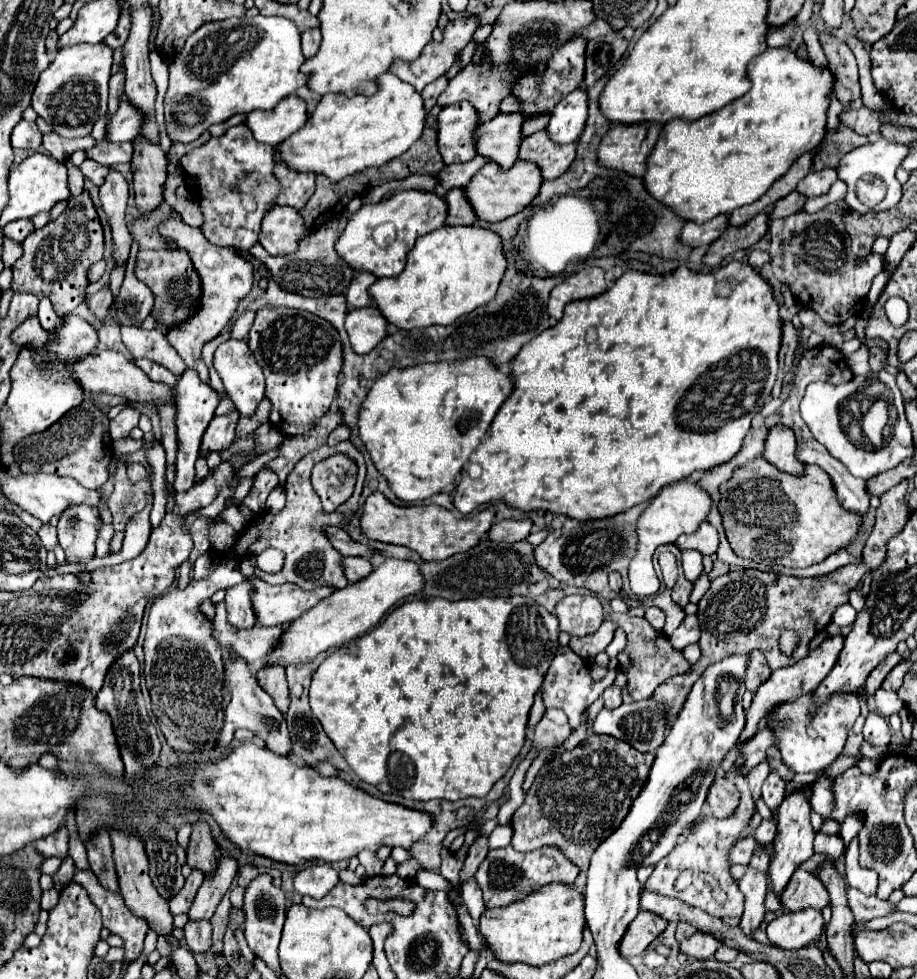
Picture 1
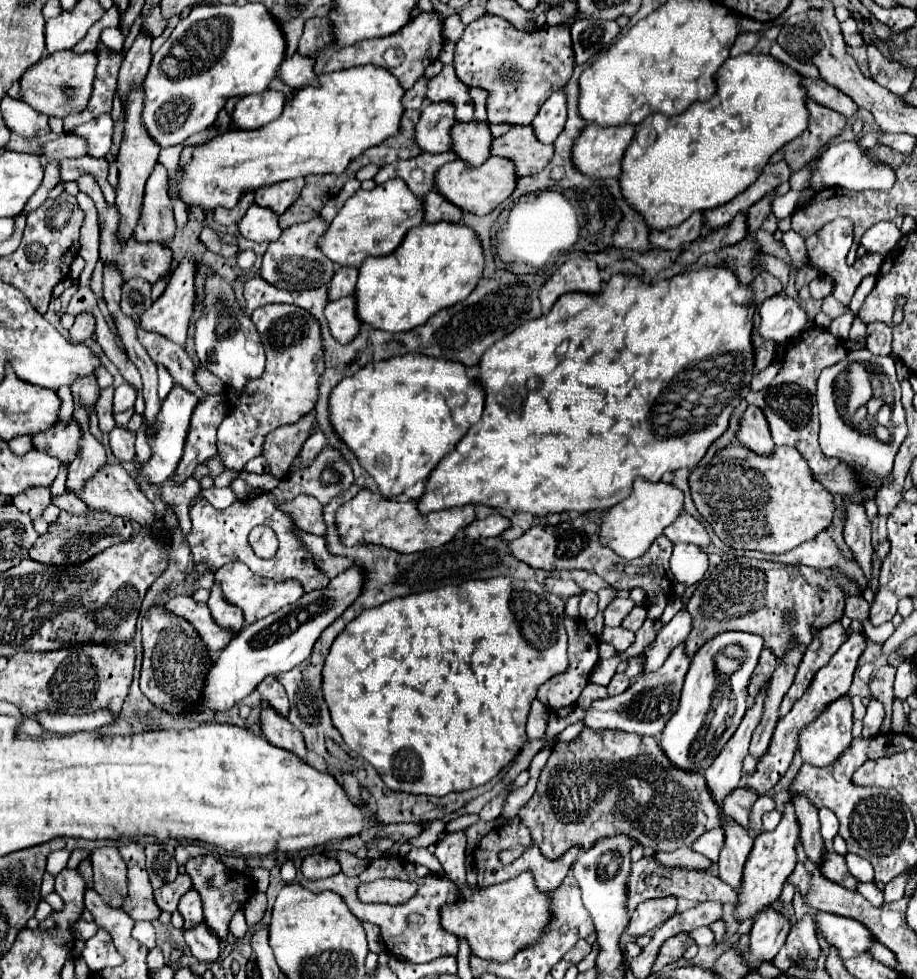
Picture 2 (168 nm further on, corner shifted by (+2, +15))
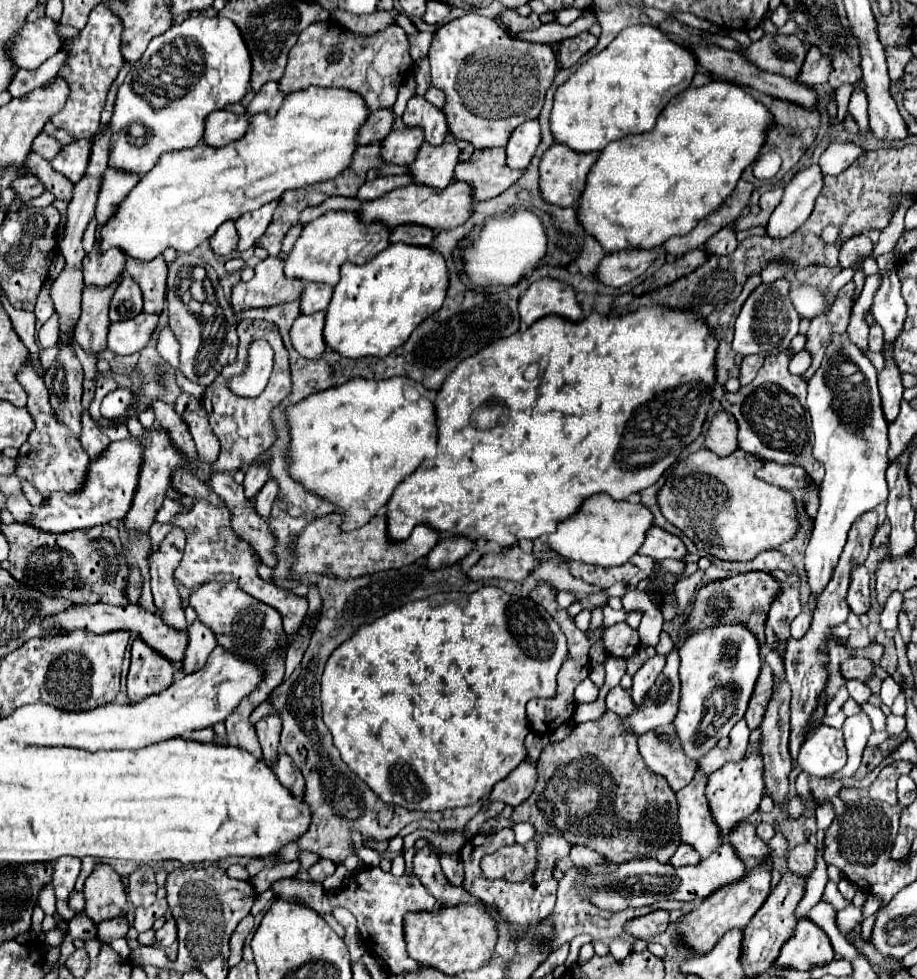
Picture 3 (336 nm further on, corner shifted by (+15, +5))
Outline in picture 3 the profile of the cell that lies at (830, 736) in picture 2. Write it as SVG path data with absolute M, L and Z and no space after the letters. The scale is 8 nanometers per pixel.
M819 725L811 731L797 757L797 765L801 767L801 771L815 777L827 777L843 769L845 763L847 751L843 735L839 729L827 725Z

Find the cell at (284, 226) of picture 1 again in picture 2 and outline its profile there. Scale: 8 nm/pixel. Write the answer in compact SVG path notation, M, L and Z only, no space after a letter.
M252 205L238 223L242 237L252 241L276 241L282 233L278 225L278 213L270 207Z

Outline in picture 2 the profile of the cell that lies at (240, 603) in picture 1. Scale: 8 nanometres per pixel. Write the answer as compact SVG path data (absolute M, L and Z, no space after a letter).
M212 585L212 595L208 599L208 605L210 605L210 611L212 611L214 619L222 627L230 627L230 629L242 629L244 627L242 609L238 609L236 605L232 605L224 599L224 593L222 593L220 585Z

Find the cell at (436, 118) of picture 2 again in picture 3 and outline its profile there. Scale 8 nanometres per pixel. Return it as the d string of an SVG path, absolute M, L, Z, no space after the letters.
M405 127L401 131L395 129L381 141L381 159L393 165L409 165L415 159L421 143L423 135L417 131L417 127Z

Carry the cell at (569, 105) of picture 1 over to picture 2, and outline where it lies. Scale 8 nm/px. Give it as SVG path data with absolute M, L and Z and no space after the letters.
M564 89L552 93L546 103L540 107L538 115L532 121L534 133L542 143L554 143L556 137L562 133L564 123L568 117L566 109L566 93Z

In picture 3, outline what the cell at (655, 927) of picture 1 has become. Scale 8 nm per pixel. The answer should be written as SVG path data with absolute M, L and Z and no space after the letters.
M653 911L643 917L635 917L625 923L625 933L635 939L647 939L653 935L659 935L669 925L669 913L667 911Z

